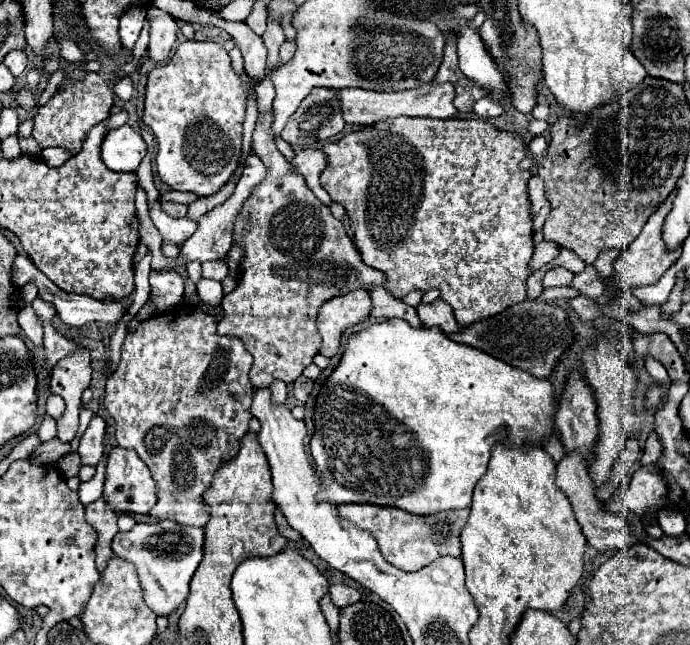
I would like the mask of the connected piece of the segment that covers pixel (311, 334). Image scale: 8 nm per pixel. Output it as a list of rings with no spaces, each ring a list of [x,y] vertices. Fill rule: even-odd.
[[[269,110],[267,114],[259,114],[255,122],[251,150],[263,160],[267,174],[245,200],[239,216],[235,216],[233,242],[245,250],[245,262],[237,278],[237,288],[223,298],[225,316],[219,320],[219,334],[241,338],[247,352],[253,356],[253,366],[249,372],[249,380],[253,386],[269,386],[275,378],[291,384],[297,380],[297,376],[303,374],[303,370],[313,362],[313,356],[321,348],[321,336],[317,332],[315,320],[319,308],[329,298],[349,294],[353,290],[369,292],[371,286],[385,284],[383,272],[369,268],[361,262],[353,240],[343,228],[343,222],[331,214],[329,206],[321,204],[317,196],[313,196],[301,176],[289,172],[285,156],[277,150],[273,142],[273,132],[269,132],[269,124],[273,124],[273,110]]]

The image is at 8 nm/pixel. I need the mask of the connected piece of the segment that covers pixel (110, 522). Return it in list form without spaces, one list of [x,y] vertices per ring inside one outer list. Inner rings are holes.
[[[103,498],[95,500],[93,504],[89,504],[85,508],[85,514],[87,514],[87,522],[99,534],[99,542],[95,546],[95,554],[97,554],[97,568],[99,568],[99,572],[103,572],[107,560],[113,556],[111,540],[119,532],[119,528],[117,528],[117,518],[119,516],[117,516],[117,512],[113,512],[109,508],[109,504],[105,504]]]

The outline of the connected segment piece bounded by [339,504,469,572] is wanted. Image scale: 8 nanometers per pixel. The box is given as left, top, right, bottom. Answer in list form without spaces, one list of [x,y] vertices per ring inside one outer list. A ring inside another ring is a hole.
[[[341,504],[339,514],[351,524],[357,524],[361,530],[371,532],[377,538],[379,548],[389,564],[405,572],[413,572],[431,564],[441,556],[461,556],[459,532],[469,518],[469,508],[449,510],[449,512],[431,514],[431,516],[417,516],[405,510],[381,508],[375,504]]]

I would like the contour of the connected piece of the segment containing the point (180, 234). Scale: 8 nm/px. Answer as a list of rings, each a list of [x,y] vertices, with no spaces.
[[[157,199],[155,204],[149,210],[153,224],[157,226],[157,230],[161,232],[163,240],[173,242],[173,244],[181,244],[185,242],[195,230],[197,230],[197,222],[189,220],[189,218],[171,218],[161,210],[161,202]]]

